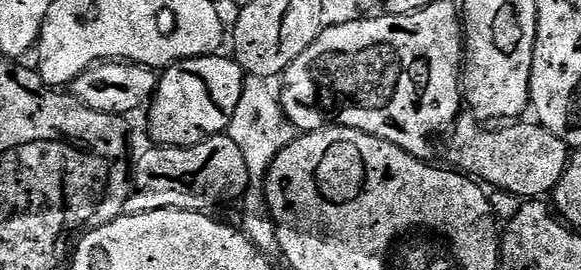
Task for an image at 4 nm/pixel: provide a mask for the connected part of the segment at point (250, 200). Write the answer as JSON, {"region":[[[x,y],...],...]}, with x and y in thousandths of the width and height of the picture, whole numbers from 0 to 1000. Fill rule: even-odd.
{"region":[[[423,281],[411,396],[404,404],[404,426],[391,481],[391,500],[401,519],[404,544],[418,559],[418,589],[429,637],[429,700],[418,733],[422,763],[415,774],[411,844],[432,900],[439,900],[439,915],[453,930],[475,926],[480,900],[477,830],[470,819],[470,793],[465,789],[463,752],[456,733],[456,659],[463,652],[463,626],[480,559],[496,544],[508,504],[504,459],[491,433],[478,333],[463,315],[468,311],[454,285]]]}

